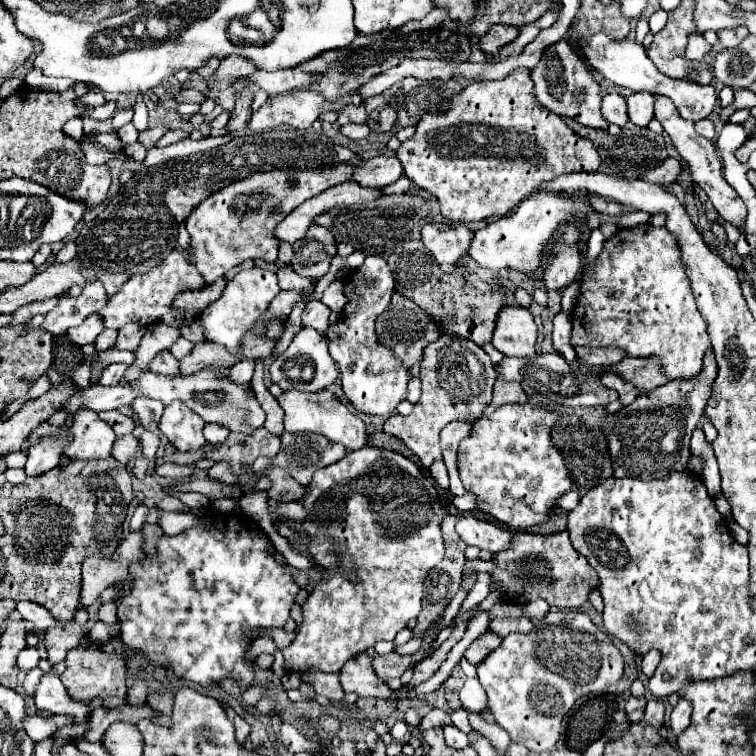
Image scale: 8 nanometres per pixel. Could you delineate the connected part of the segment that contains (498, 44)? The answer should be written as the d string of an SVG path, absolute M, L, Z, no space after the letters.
M494 25L482 39L480 39L480 49L484 53L496 55L504 45L512 43L518 37L518 29L516 27L508 27L508 25Z

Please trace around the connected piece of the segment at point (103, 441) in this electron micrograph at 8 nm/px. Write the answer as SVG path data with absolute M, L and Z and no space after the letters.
M78 411L72 419L72 443L62 451L70 459L106 459L116 439L112 427L94 411Z

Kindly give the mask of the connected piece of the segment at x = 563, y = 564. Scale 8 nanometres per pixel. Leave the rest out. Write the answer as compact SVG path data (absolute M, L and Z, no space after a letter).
M568 531L554 533L554 535L532 535L532 533L516 533L512 537L512 543L508 549L494 553L492 561L496 567L490 571L490 585L498 585L502 597L506 597L510 603L530 603L534 599L544 599L556 609L578 609L588 601L588 595L592 589L598 589L598 575L588 565L586 557L578 555L574 551Z

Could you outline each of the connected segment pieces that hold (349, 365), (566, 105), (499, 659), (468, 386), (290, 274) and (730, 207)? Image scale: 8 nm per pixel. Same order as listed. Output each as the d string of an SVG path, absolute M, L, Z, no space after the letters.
M370 255L344 281L348 303L336 323L326 331L328 351L340 367L342 389L358 413L390 415L407 396L410 370L402 367L394 351L382 345L376 337L376 317L390 305L394 293L394 277L380 255Z
M558 41L556 45L552 45L544 51L542 59L532 69L532 81L534 81L536 99L544 107L554 111L556 115L570 117L586 127L594 127L594 129L602 129L602 131L608 129L608 123L600 113L600 101L602 101L600 85L592 77L590 69L582 63L582 59L578 59L578 55L574 55L572 47L566 41Z
M558 611L542 619L530 635L510 633L504 637L502 645L492 651L482 667L478 667L478 679L488 695L488 709L496 723L508 731L514 743L524 743L530 751L542 753L556 747L562 735L562 717L572 709L578 697L592 691L600 691L616 681L624 673L624 659L620 651L610 641L608 633L600 631L586 613L578 611Z
M442 335L438 341L428 343L424 357L420 361L420 379L422 379L422 397L414 405L414 411L408 417L392 413L384 423L384 433L398 437L404 445L420 457L424 469L434 461L442 459L440 449L440 431L446 423L454 419L480 419L484 407L492 401L492 387L496 381L496 369L490 357L482 347L462 339L460 335Z
M280 267L278 269L278 285L282 291L290 291L290 289L304 289L308 287L312 281L306 277L300 277L292 267Z
M654 95L654 97L656 97L656 119L662 123L664 131L670 135L670 139L672 139L676 151L680 153L680 157L682 157L684 163L688 165L688 169L690 169L690 173L692 173L692 179L706 191L710 203L718 209L718 215L720 215L726 223L734 225L740 233L744 233L744 231L746 231L746 205L744 205L744 201L738 197L738 193L726 183L726 179L724 179L724 175L722 175L722 161L720 161L718 153L716 153L714 143L712 143L710 139L698 135L696 129L694 129L694 123L682 119L670 99L666 99L664 95Z

